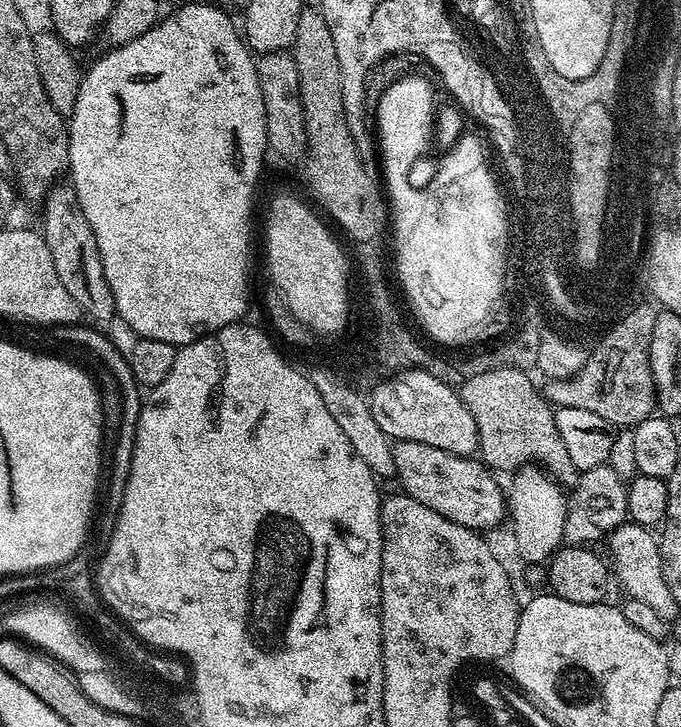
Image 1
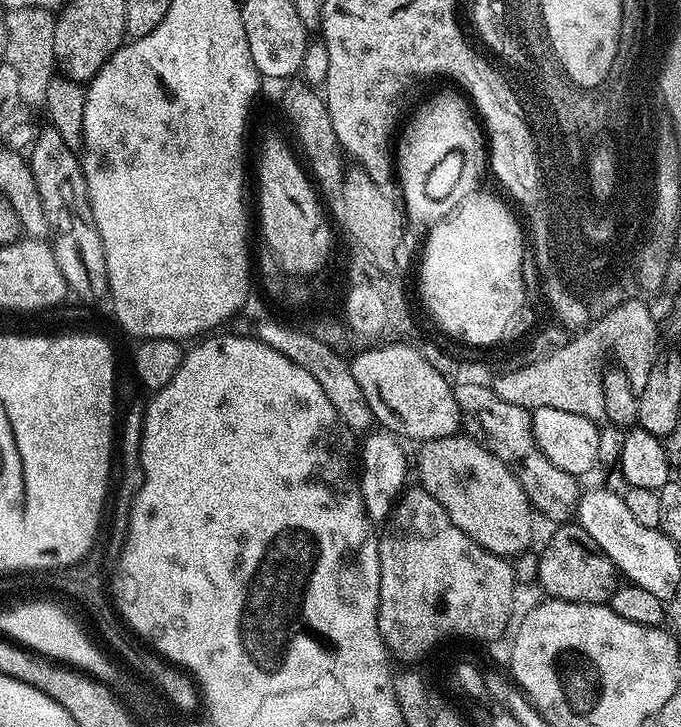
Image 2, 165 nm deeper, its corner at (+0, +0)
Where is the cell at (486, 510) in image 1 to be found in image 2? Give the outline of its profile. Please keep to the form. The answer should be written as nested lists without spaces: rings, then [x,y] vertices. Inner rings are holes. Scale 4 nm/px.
[[[468,434],[425,440],[419,448],[420,453],[417,454],[416,460],[414,456],[415,471],[416,468],[420,471],[419,487],[425,488],[434,498],[438,498],[442,510],[450,514],[450,522],[454,522],[458,530],[462,530],[471,540],[478,542],[478,546],[494,553],[495,556],[515,558],[521,552],[529,551],[534,509],[529,504],[528,496],[518,478],[493,452],[486,450],[479,440]]]

